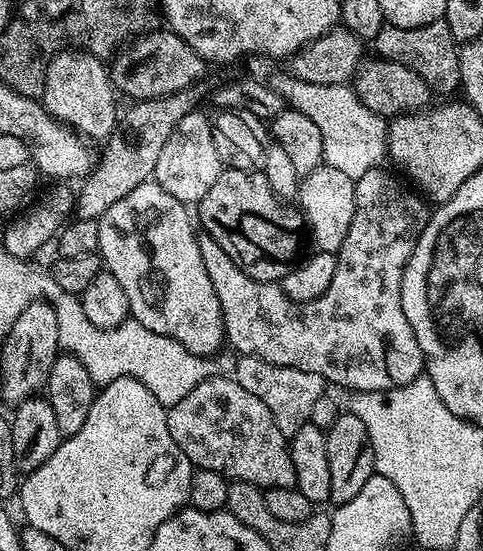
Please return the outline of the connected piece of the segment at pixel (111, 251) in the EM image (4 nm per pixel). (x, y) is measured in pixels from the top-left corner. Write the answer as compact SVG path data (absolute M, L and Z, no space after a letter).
M151 179L140 183L140 187L128 191L124 199L108 207L108 211L98 218L98 253L105 272L112 274L120 287L124 287L133 320L148 327L148 331L156 331L156 335L168 335L168 339L176 339L196 355L213 357L223 348L226 328L222 322L220 299L216 299L216 291L212 291L212 279L208 279L208 271L204 271L204 259L200 259L198 233L191 210L189 213L186 209L189 208L184 202L176 199L176 195L168 195L168 191L164 191L157 181Z

